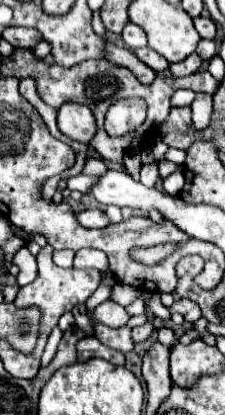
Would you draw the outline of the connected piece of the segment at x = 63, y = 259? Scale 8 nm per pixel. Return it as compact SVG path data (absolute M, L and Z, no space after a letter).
M61 249L61 251L53 253L53 261L61 267L73 267L73 257L75 257L75 253L69 249Z

